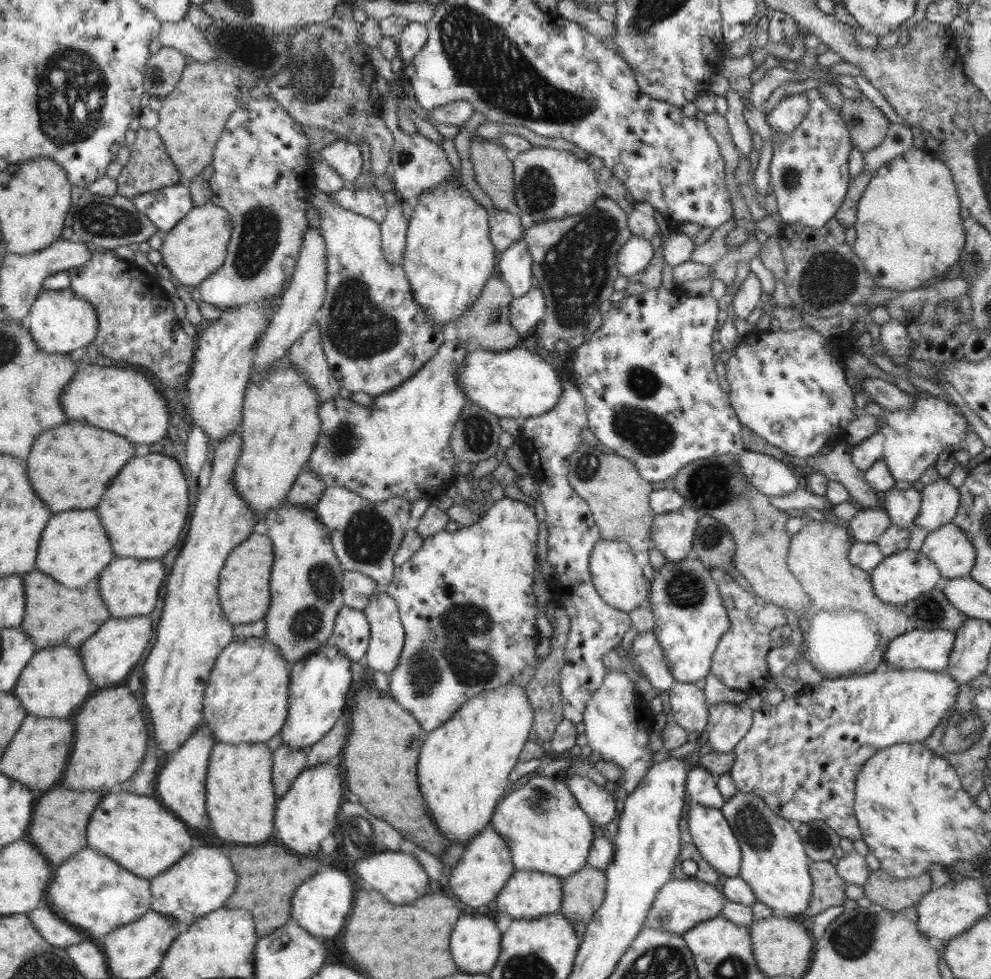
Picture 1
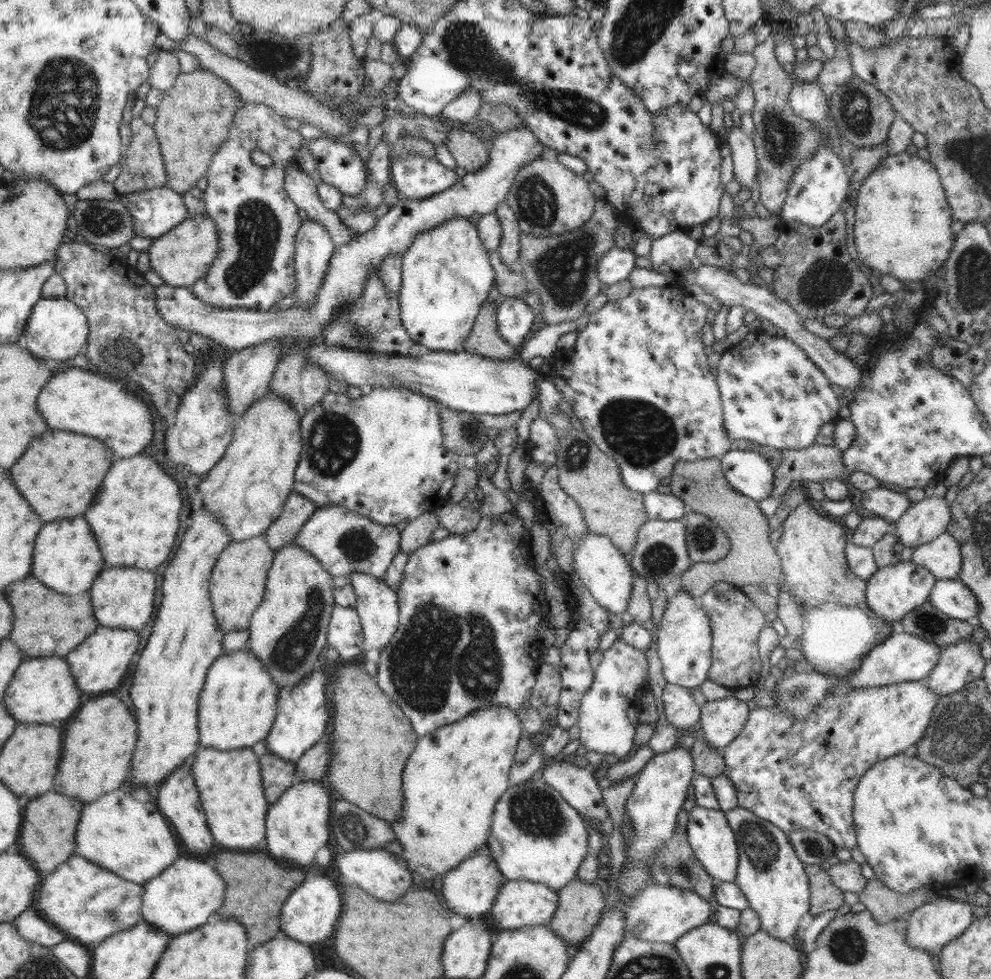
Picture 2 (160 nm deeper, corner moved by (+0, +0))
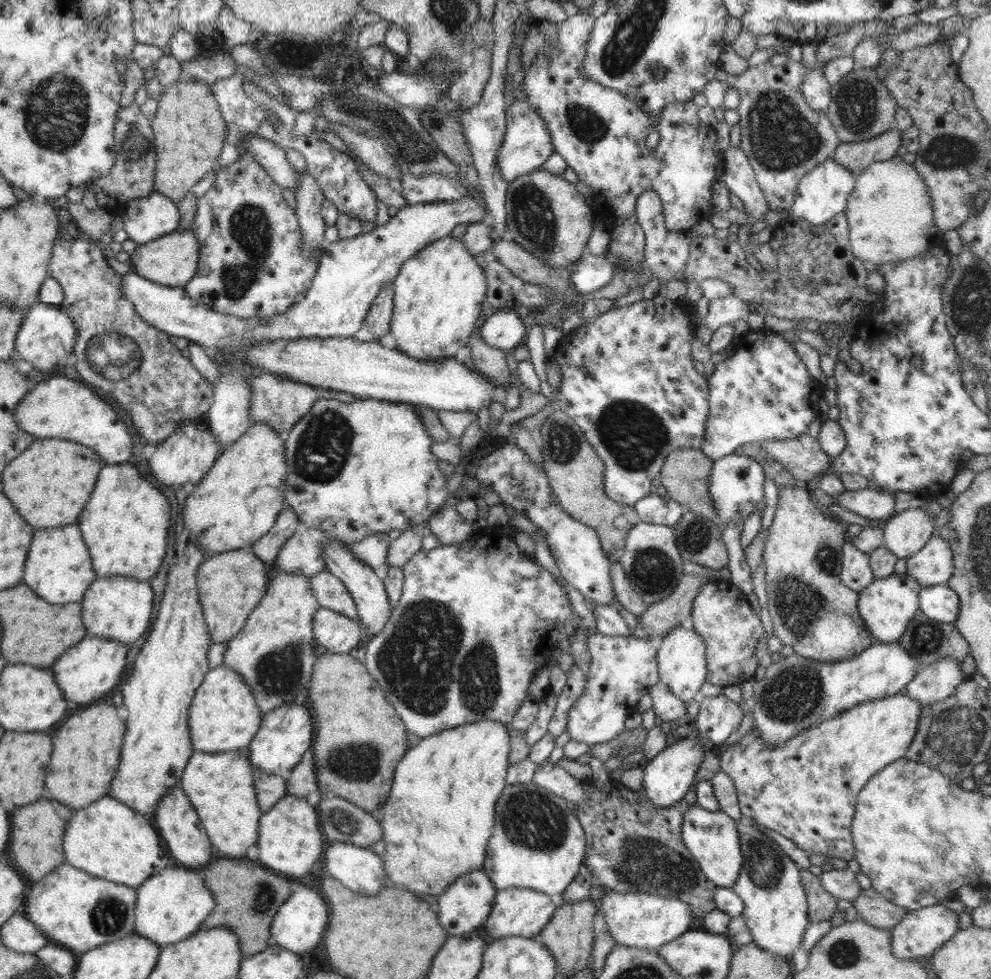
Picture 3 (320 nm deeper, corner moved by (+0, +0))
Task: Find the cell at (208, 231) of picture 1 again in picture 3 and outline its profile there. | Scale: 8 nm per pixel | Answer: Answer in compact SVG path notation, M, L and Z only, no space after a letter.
M191 229L176 230L149 243L138 245L131 254L129 263L133 266L133 272L154 283L174 288L183 287L196 274L201 246Z

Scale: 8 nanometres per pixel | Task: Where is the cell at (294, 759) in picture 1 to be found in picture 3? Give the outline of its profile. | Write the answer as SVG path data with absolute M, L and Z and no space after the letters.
M259 768L253 769L255 795L260 812L268 812L282 797L287 795L287 783L281 776L266 774Z

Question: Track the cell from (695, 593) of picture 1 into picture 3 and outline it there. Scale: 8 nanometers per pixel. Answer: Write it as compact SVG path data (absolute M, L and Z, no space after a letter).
M682 626L672 629L664 635L660 647L657 649L657 669L659 681L663 682L670 692L674 693L682 702L689 703L700 698L700 687L706 683L708 674L706 662L706 645L702 637L692 630L685 630Z

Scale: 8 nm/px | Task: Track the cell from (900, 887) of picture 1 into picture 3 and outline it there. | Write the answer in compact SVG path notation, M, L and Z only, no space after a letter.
M872 887L861 889L860 894L852 901L858 918L881 929L891 929L898 924L908 912L904 907L886 899L882 893Z

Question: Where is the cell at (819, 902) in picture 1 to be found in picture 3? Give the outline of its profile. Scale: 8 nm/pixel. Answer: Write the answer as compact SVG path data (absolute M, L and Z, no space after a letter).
M801 869L802 888L807 896L807 913L809 922L822 922L831 920L837 910L837 898L834 898L822 886L821 878L808 869Z

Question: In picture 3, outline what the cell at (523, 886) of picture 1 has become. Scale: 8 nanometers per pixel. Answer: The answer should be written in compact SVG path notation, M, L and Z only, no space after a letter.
M505 888L497 890L494 904L486 922L483 924L490 938L500 939L506 936L538 937L541 930L550 922L558 901L542 892L527 888Z

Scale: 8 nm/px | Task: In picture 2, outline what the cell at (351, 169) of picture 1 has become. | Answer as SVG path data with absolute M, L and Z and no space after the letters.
M325 137L307 140L306 144L316 161L319 180L335 186L343 195L361 194L367 183L367 167L355 148Z

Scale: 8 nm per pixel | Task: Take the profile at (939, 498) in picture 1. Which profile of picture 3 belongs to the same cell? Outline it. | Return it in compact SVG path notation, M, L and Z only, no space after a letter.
M907 509L894 514L889 521L883 529L883 546L898 559L907 560L936 535L936 520L928 510Z

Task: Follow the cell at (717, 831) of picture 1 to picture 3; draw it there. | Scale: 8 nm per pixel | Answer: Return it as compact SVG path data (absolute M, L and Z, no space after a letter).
M689 805L688 810L684 813L681 837L686 848L699 864L703 875L710 882L722 888L733 886L744 860L739 843L737 821L720 810L712 812L698 805Z

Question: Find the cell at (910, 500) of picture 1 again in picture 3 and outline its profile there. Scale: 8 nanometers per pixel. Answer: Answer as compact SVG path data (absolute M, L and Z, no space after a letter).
M820 488L814 490L812 498L827 511L831 505L840 505L870 520L892 518L895 513L895 500L890 494L869 489L847 490L840 496L827 495Z

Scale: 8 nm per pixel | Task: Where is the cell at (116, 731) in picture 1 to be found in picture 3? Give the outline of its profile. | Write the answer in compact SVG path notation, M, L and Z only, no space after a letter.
M90 704L59 727L46 774L48 798L75 810L86 808L109 794L126 732L125 722L118 716L116 709L114 705Z

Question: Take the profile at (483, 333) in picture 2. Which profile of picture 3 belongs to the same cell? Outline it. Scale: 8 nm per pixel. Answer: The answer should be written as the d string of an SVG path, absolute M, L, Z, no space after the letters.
M478 329L470 337L468 347L471 350L474 366L479 370L496 388L505 388L510 382L511 370L506 362L506 351L490 346Z

